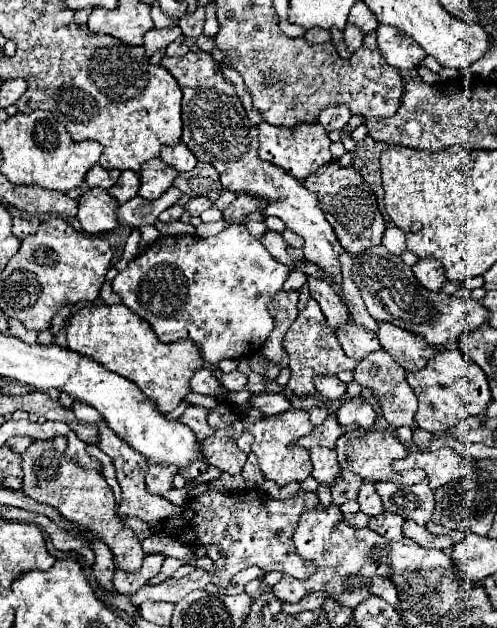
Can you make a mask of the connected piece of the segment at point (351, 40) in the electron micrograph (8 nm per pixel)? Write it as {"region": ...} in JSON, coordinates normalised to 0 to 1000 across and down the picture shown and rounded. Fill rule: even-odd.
{"region":[[[712,38],[696,41],[696,48],[692,48],[692,67],[696,67],[696,73],[700,73],[704,83],[716,83],[724,76],[728,57],[732,54],[728,54],[728,48],[720,41],[712,41]]]}

